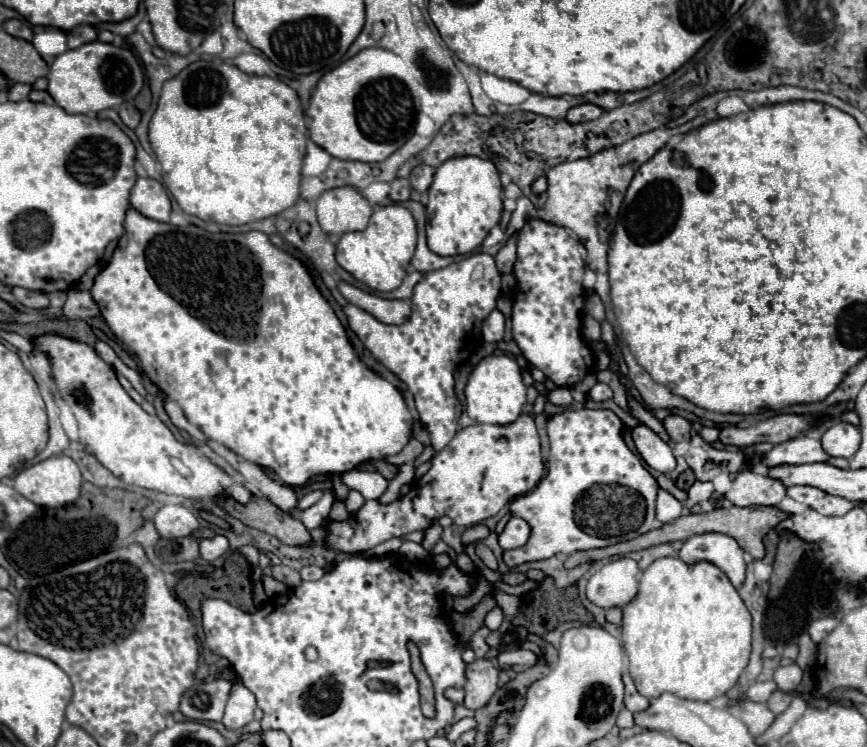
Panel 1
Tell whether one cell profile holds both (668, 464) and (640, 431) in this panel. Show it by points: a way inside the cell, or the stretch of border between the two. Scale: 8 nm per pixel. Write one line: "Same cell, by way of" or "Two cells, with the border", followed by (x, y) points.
Same cell, by way of (664, 455)

